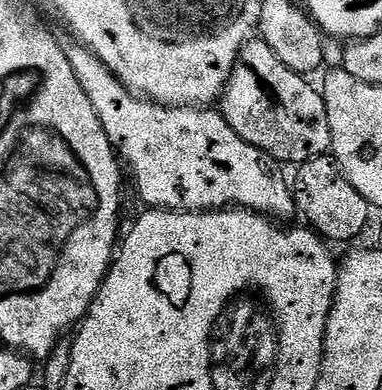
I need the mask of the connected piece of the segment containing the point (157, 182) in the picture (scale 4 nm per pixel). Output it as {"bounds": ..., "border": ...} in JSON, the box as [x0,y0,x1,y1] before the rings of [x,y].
{"bounds":[66,45,296,221],"border":[[[72,45],[66,47],[66,56],[68,65],[72,65],[72,73],[76,73],[76,81],[80,81],[80,89],[84,89],[84,97],[92,101],[96,109],[96,117],[100,117],[100,125],[104,125],[104,133],[108,133],[111,141],[116,141],[116,151],[126,163],[130,163],[130,171],[134,174],[134,187],[138,190],[140,198],[146,202],[145,206],[159,211],[220,211],[223,209],[241,209],[243,211],[254,211],[257,215],[267,216],[275,221],[290,221],[295,218],[296,208],[294,205],[294,192],[292,190],[291,180],[286,180],[283,164],[274,159],[268,153],[256,149],[256,145],[248,145],[236,129],[228,125],[226,118],[214,109],[199,109],[196,107],[165,107],[163,103],[153,102],[143,96],[135,95],[123,83],[111,73],[104,61],[96,57],[87,47],[81,45]]]}

